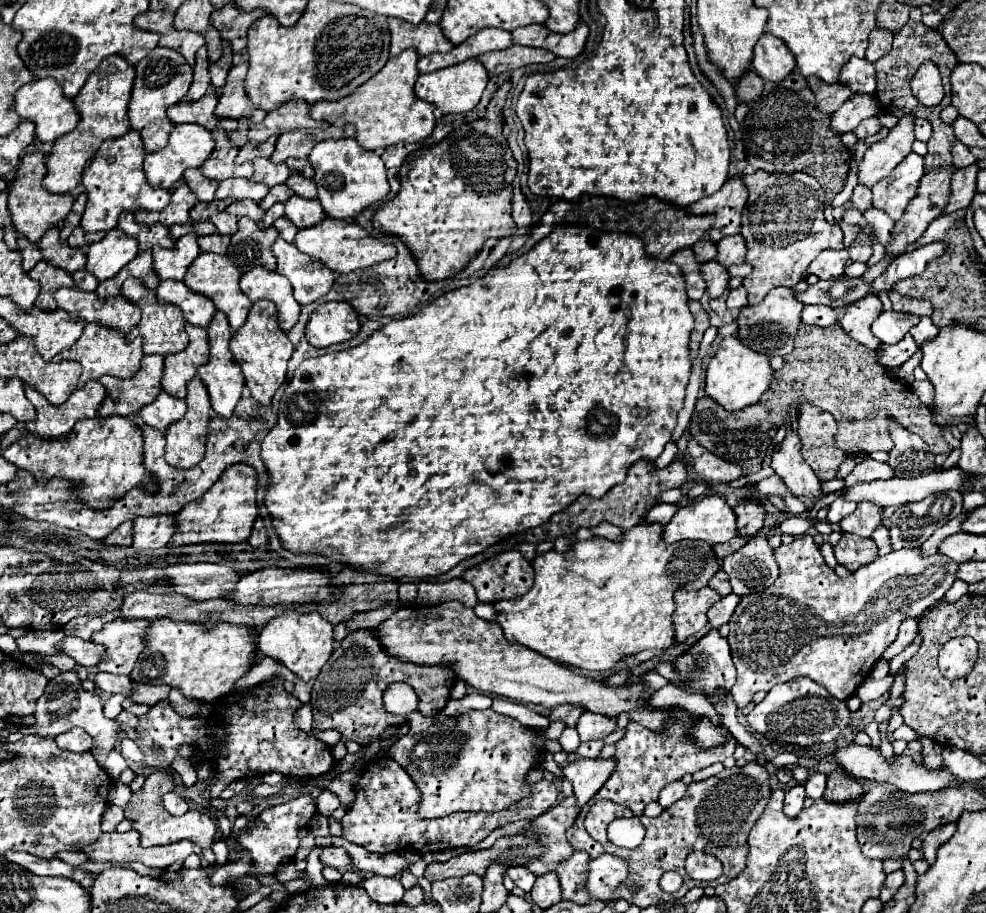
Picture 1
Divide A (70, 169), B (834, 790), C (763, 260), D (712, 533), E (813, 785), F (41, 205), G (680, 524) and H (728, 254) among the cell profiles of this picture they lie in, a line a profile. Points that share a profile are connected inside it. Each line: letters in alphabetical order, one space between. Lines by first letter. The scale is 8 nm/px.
A
B
C
D G
E
F
H

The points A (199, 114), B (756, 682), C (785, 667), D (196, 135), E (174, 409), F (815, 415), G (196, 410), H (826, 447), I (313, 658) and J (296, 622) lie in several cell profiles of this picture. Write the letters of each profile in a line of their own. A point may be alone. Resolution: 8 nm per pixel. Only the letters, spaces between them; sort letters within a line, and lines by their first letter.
A
B C
D
E
F H
G
I J

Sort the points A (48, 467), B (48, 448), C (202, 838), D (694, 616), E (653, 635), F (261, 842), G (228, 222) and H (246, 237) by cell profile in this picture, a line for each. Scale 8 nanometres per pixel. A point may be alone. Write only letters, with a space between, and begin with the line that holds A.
A B
C
D
E
F
G
H

